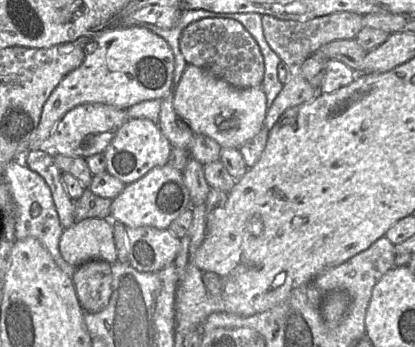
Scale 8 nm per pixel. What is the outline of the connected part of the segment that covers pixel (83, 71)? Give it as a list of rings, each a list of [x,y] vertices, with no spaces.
[[[138,25],[113,28],[93,37],[92,52],[87,53],[82,64],[61,80],[46,100],[39,124],[29,139],[29,150],[47,150],[48,139],[57,123],[69,110],[78,105],[98,103],[127,109],[142,101],[162,100],[173,92],[175,59],[170,46],[163,38]]]

